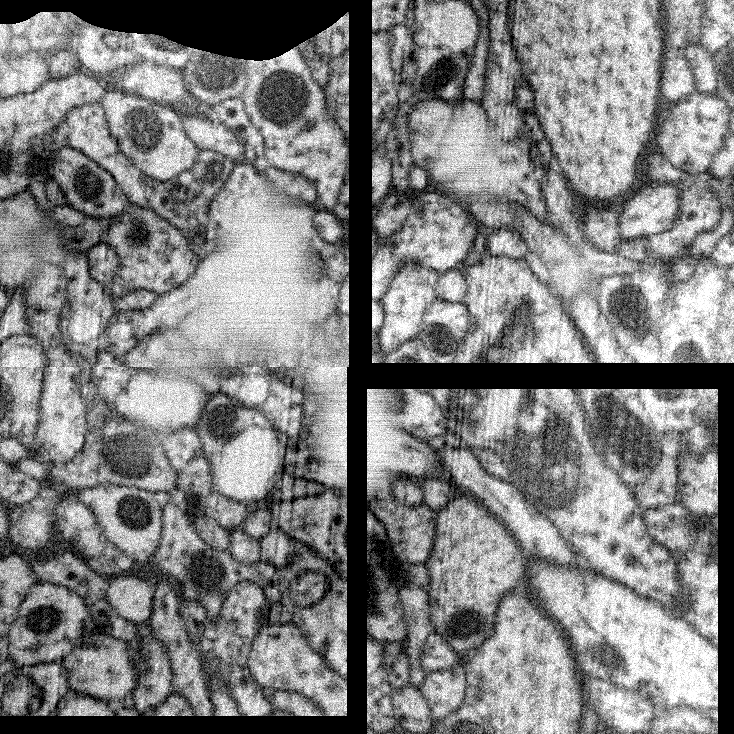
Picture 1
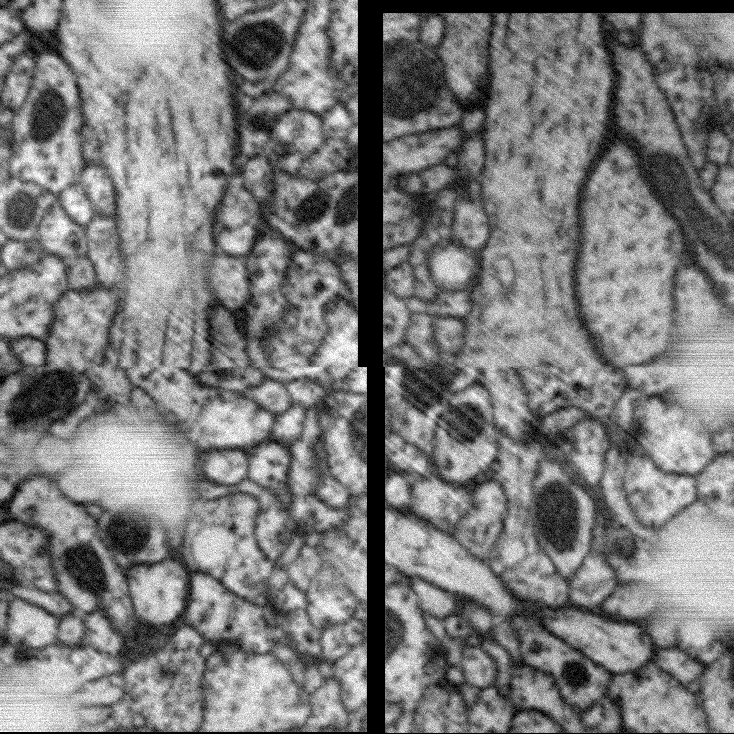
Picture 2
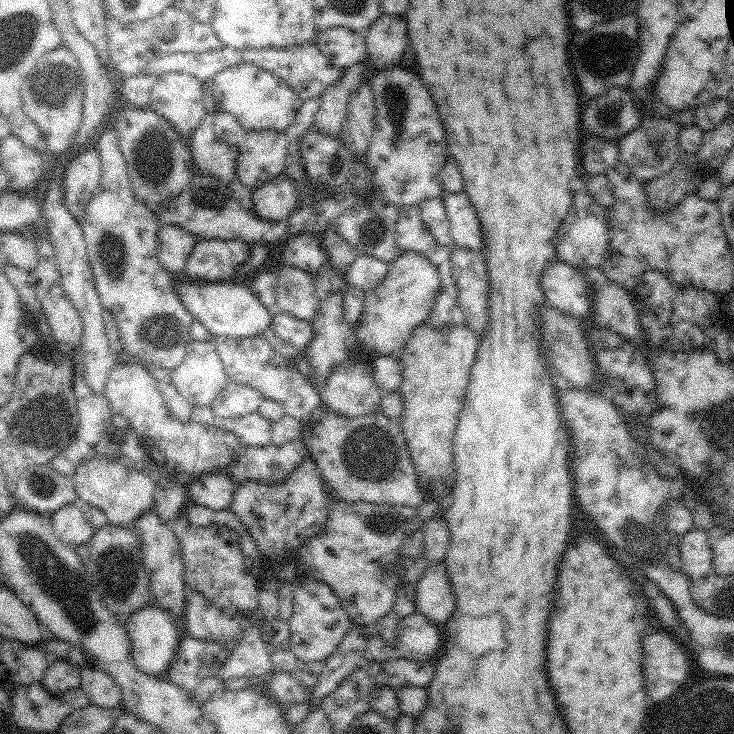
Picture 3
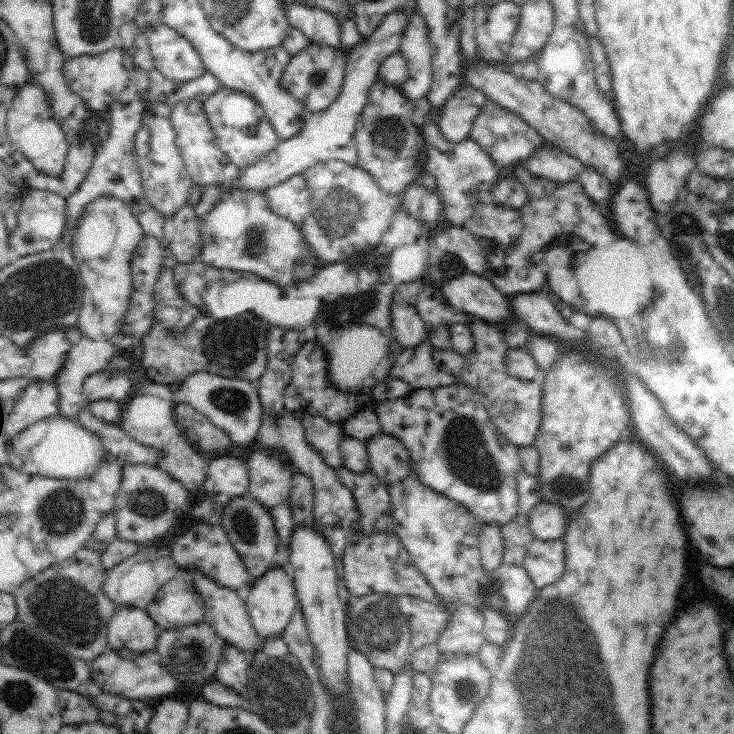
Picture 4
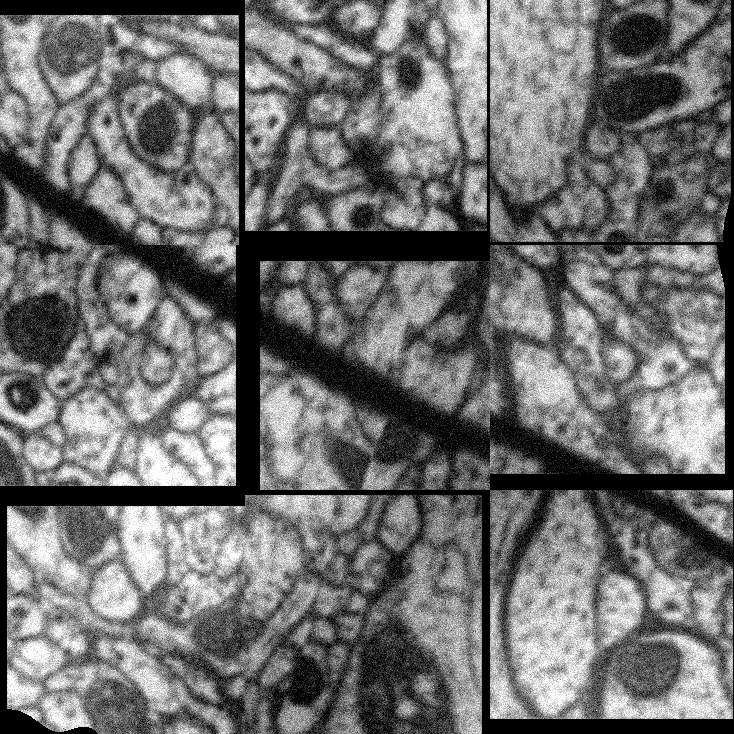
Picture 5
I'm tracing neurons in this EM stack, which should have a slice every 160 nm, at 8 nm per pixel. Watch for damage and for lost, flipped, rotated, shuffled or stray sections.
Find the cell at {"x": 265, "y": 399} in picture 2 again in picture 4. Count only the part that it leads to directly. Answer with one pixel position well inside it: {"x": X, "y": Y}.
{"x": 416, "y": 367}

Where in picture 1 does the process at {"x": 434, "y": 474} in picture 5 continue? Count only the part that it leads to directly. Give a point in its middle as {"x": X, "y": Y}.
{"x": 438, "y": 655}

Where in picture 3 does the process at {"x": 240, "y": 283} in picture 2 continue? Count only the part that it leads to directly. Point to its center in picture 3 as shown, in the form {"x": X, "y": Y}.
{"x": 564, "y": 287}

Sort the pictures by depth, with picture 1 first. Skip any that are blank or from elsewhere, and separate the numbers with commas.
1, 4, 5, 3, 2

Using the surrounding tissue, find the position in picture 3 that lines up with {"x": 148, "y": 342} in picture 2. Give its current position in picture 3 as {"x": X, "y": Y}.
{"x": 502, "y": 361}

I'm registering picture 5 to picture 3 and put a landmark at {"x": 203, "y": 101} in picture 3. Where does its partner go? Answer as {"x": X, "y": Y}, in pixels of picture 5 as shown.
{"x": 209, "y": 87}

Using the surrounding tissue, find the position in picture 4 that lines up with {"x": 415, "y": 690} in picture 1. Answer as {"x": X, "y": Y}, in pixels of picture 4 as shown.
{"x": 514, "y": 558}

